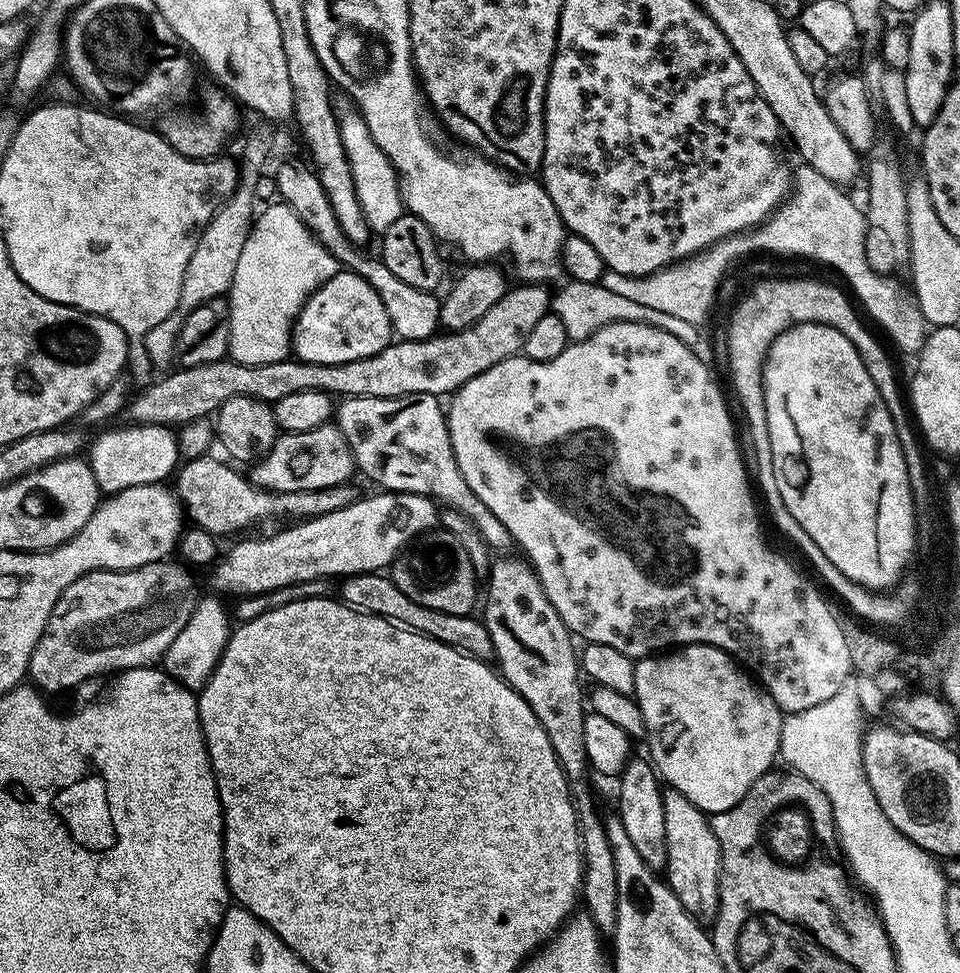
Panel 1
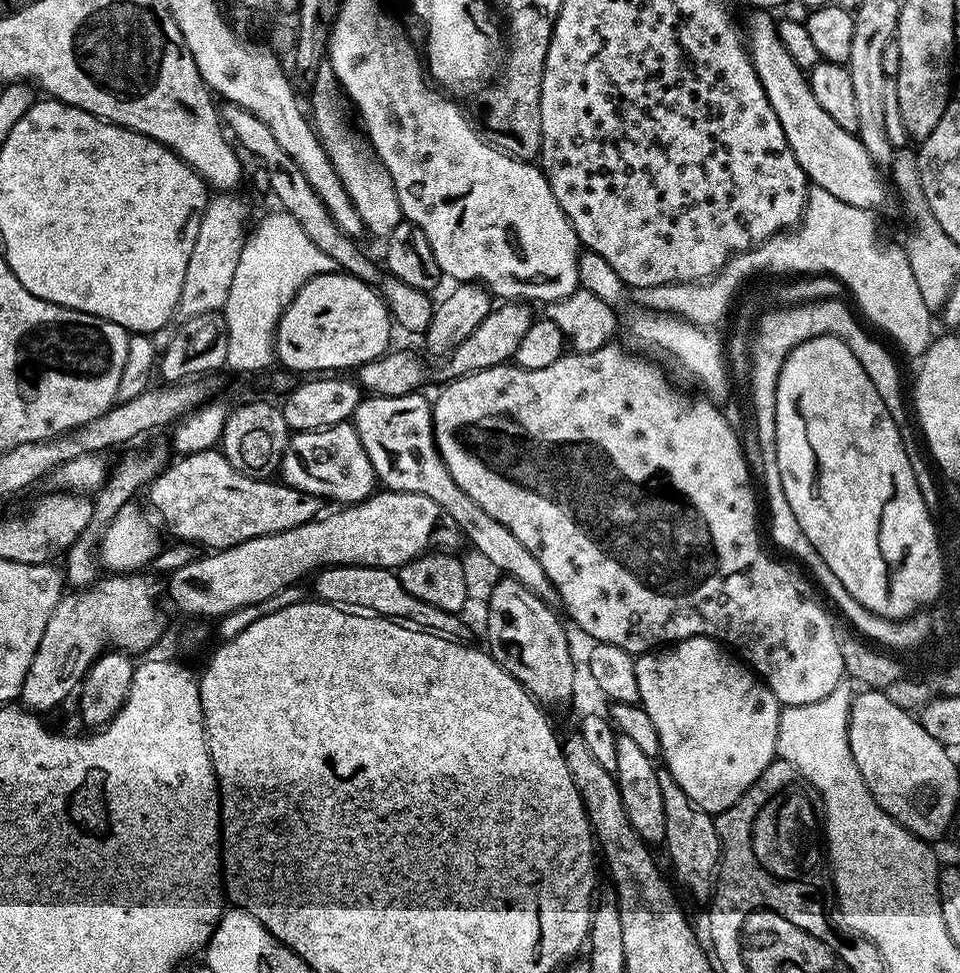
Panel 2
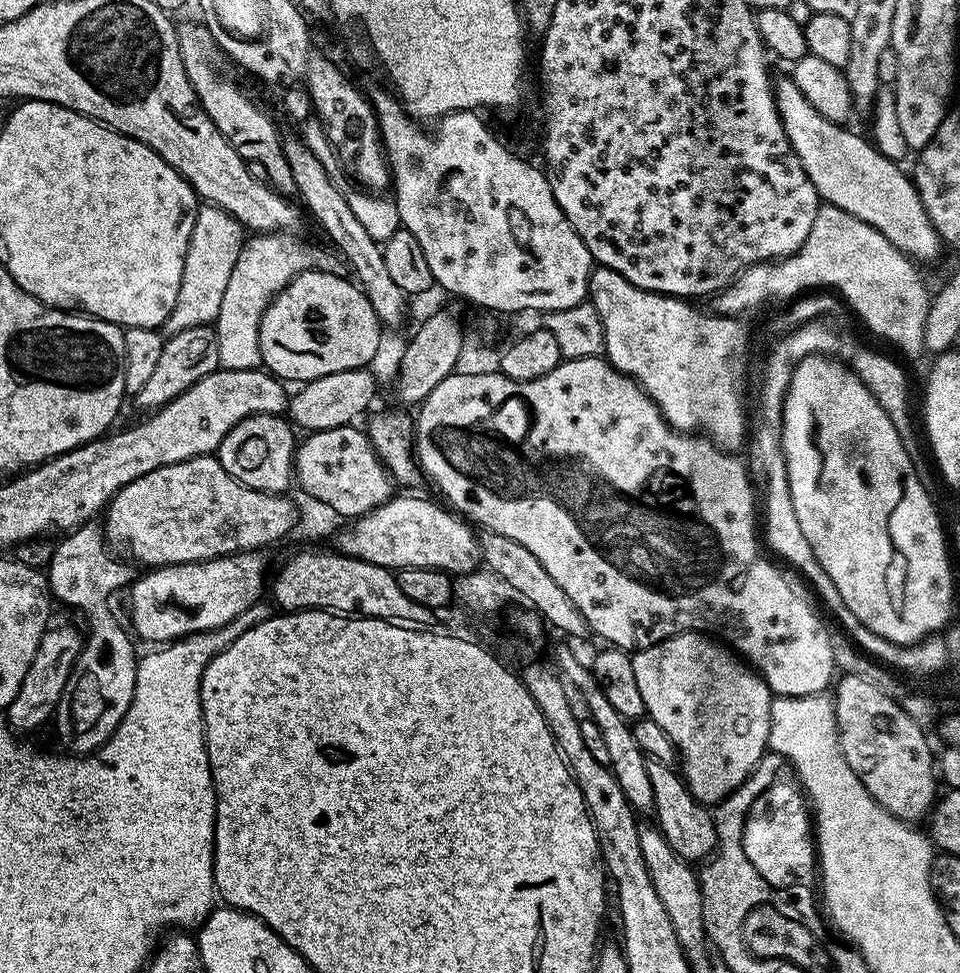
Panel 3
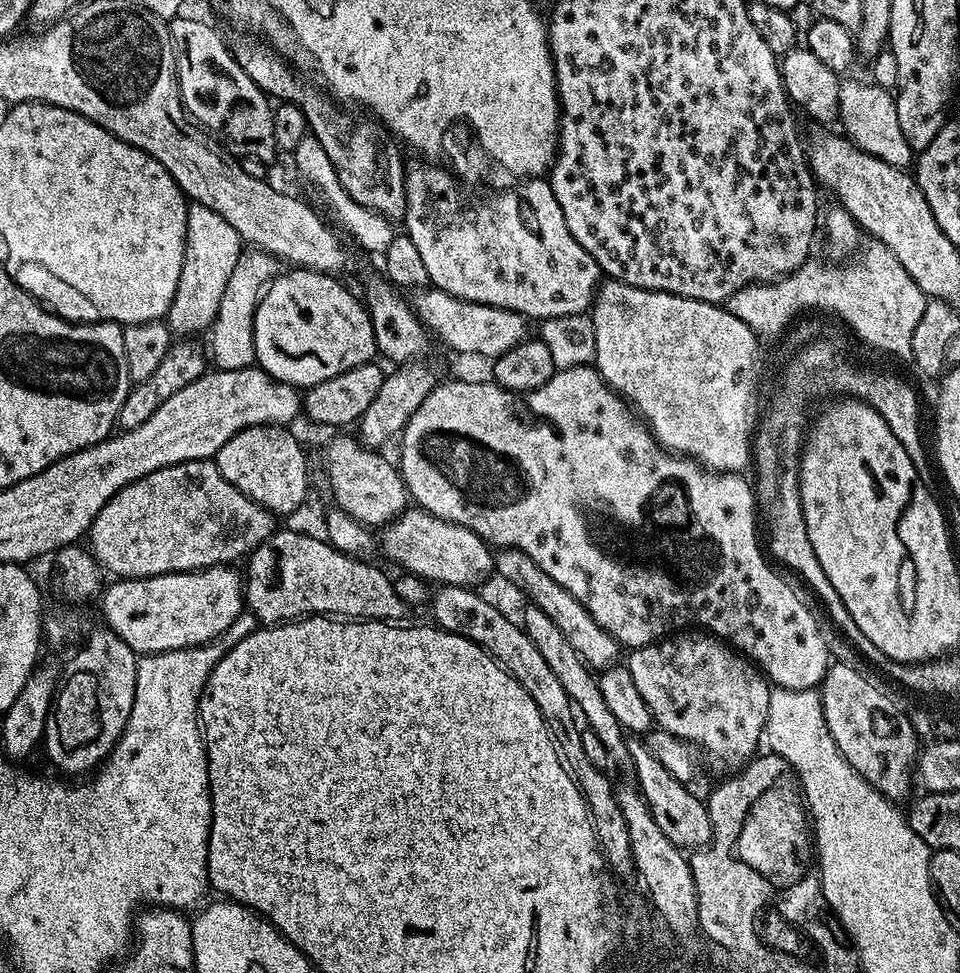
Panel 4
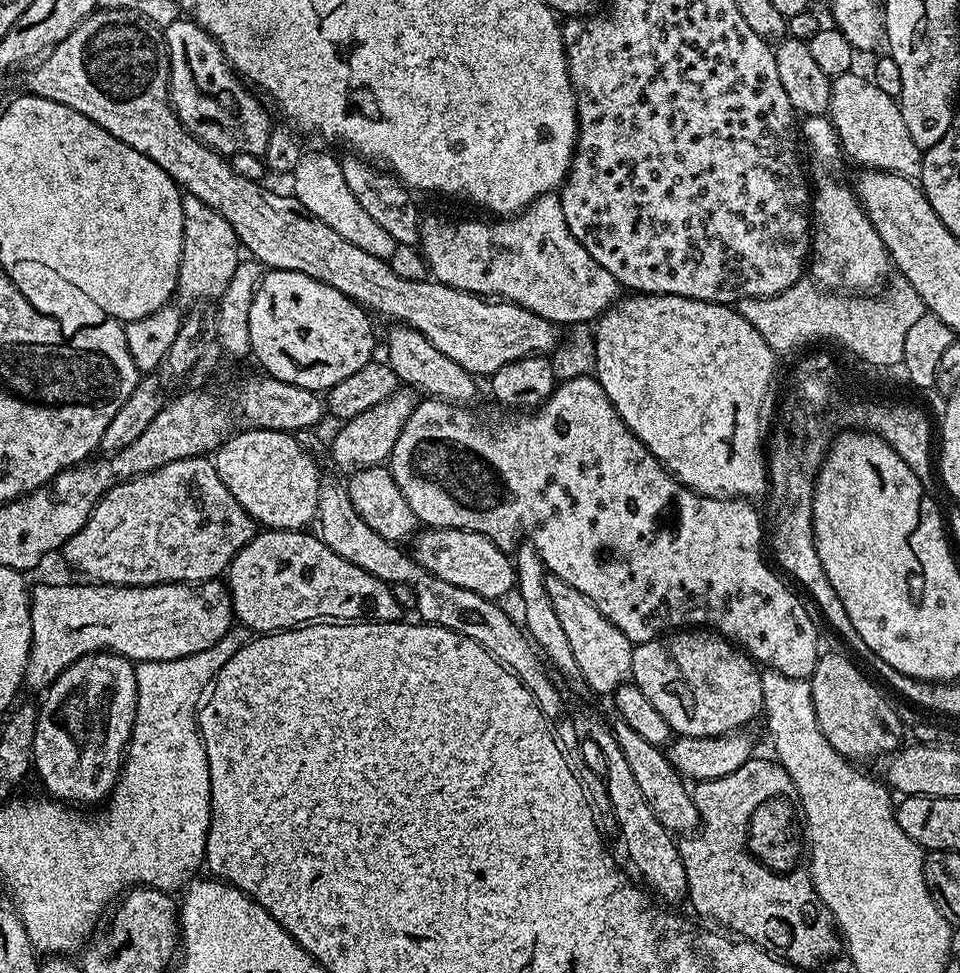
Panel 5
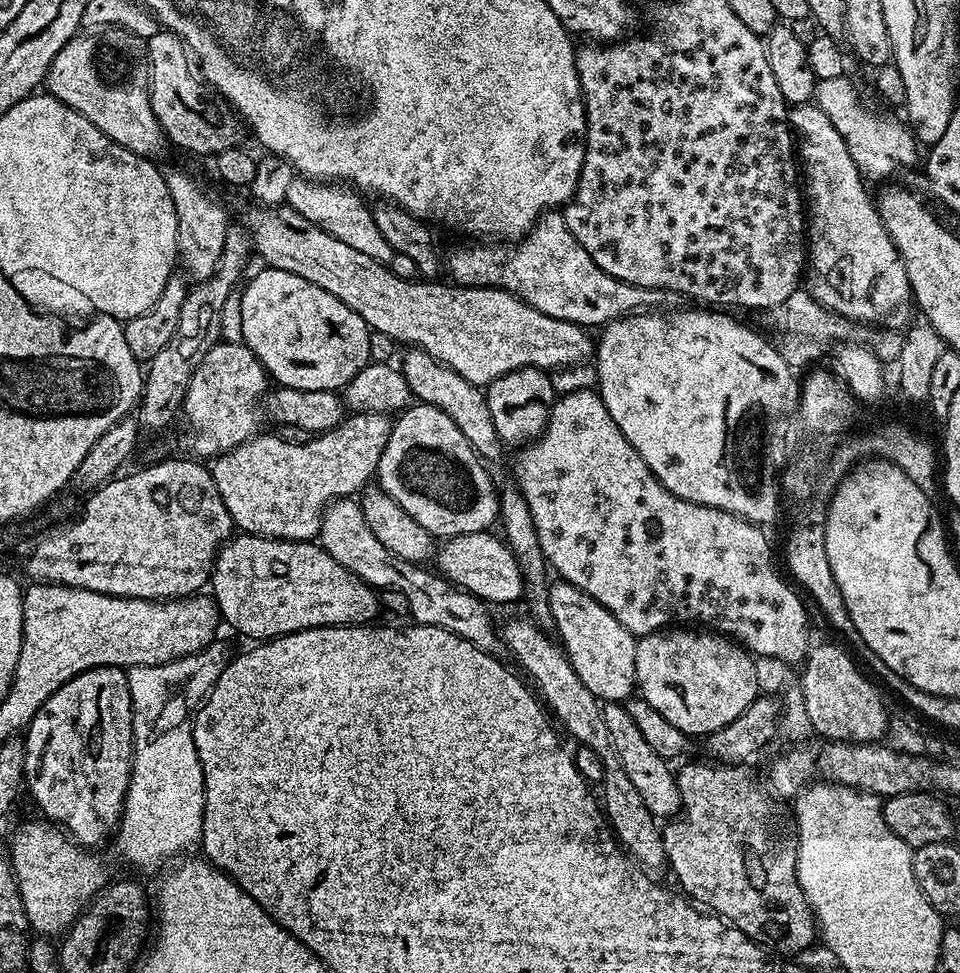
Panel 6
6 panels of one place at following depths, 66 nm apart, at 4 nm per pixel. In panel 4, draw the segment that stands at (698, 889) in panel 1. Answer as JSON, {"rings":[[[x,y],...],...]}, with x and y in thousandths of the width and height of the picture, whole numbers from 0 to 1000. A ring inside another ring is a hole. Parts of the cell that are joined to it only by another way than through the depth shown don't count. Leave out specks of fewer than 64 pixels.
{"rings":[[[658,758],[654,762],[656,779],[658,780],[657,792],[663,793],[660,804],[666,810],[671,822],[677,828],[681,837],[681,845],[685,845],[685,850],[702,869],[709,874],[728,874],[742,864],[742,846],[738,836],[738,827],[732,821],[729,822],[720,813],[718,807],[706,804],[681,775],[677,775],[674,764],[667,758]]]}

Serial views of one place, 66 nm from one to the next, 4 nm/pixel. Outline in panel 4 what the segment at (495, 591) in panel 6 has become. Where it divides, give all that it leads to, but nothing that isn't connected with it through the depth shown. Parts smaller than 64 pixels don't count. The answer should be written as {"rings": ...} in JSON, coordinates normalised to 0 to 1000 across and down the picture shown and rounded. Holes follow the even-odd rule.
{"rings":[[[436,520],[426,521],[400,540],[394,551],[394,563],[410,579],[418,580],[422,589],[438,592],[454,602],[472,600],[478,604],[492,604],[500,602],[496,600],[515,588],[515,567],[504,558],[503,551],[473,536],[465,536]]]}

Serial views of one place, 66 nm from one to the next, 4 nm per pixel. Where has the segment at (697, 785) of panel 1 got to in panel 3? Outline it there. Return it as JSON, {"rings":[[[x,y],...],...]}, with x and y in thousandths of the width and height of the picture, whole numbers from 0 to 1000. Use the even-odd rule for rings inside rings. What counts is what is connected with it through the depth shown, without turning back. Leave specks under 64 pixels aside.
{"rings":[[[707,650],[704,654],[694,656],[673,668],[661,671],[661,673],[658,674],[658,680],[661,700],[665,701],[666,712],[669,713],[669,720],[672,721],[674,739],[685,742],[685,746],[690,746],[692,753],[696,755],[701,765],[703,765],[706,774],[706,785],[710,790],[710,801],[721,814],[721,819],[728,822],[729,825],[734,828],[745,828],[749,826],[750,823],[755,822],[761,814],[769,812],[769,808],[773,808],[773,804],[777,804],[777,800],[790,787],[792,780],[801,772],[802,726],[804,725],[806,713],[801,709],[800,702],[793,697],[792,692],[789,691],[786,687],[776,681],[757,662],[732,650]]]}

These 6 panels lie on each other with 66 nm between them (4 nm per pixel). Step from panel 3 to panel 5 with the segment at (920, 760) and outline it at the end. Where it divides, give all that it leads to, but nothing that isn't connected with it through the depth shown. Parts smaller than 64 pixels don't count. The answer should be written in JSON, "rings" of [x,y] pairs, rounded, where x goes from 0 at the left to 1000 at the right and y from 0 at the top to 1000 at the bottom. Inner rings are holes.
{"rings":[[[864,669],[855,673],[850,679],[844,696],[846,705],[846,717],[848,719],[848,734],[852,736],[852,746],[856,754],[860,754],[860,763],[873,771],[880,781],[884,783],[897,783],[896,781],[913,781],[924,778],[939,768],[944,747],[936,740],[936,734],[929,729],[930,720],[924,718],[882,678],[874,669]]]}

